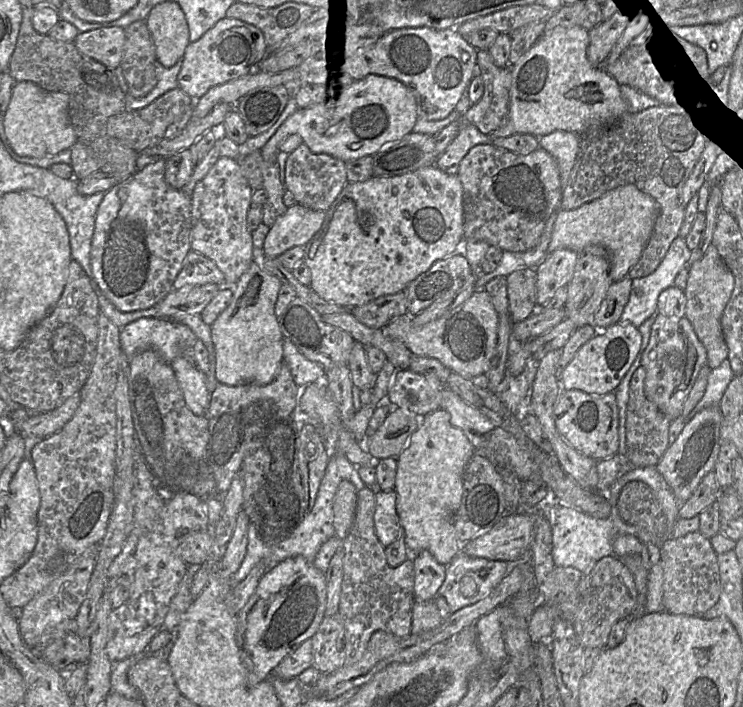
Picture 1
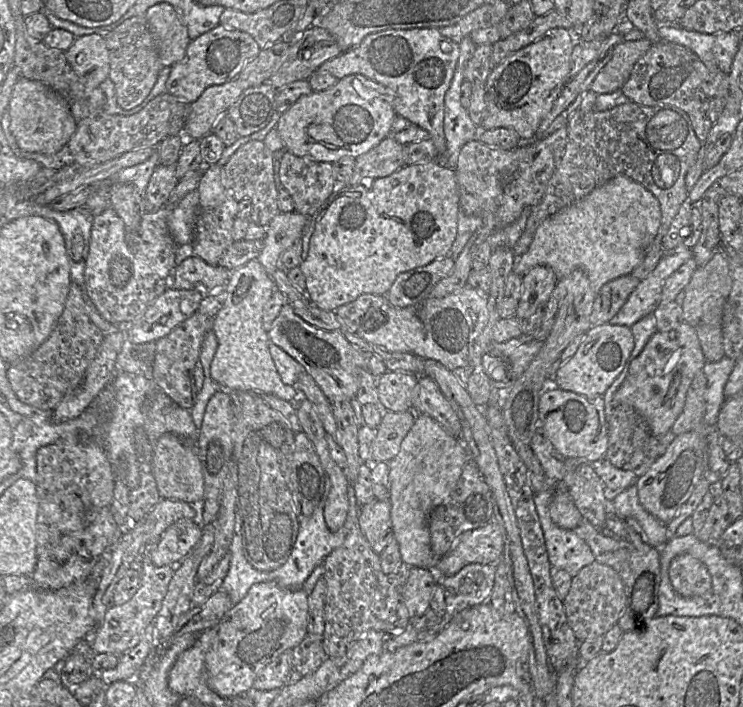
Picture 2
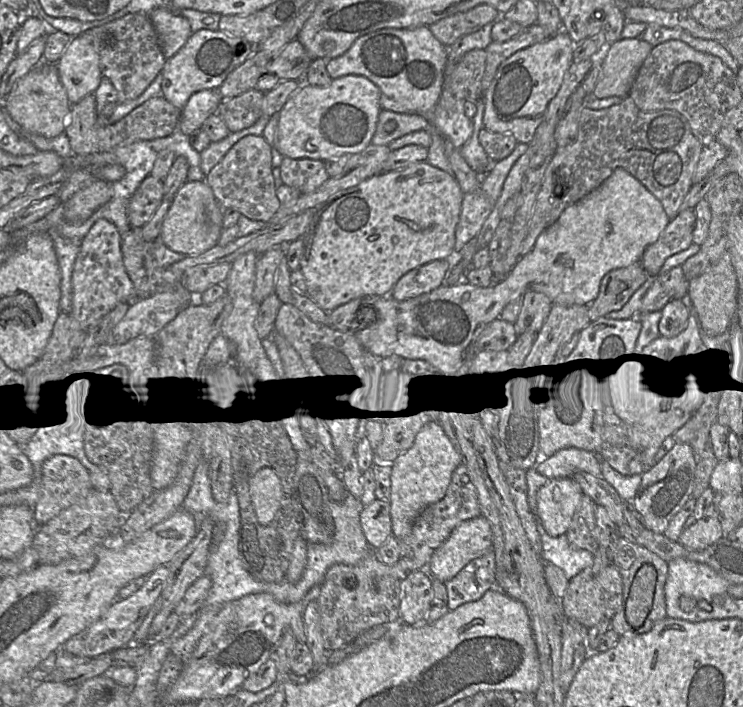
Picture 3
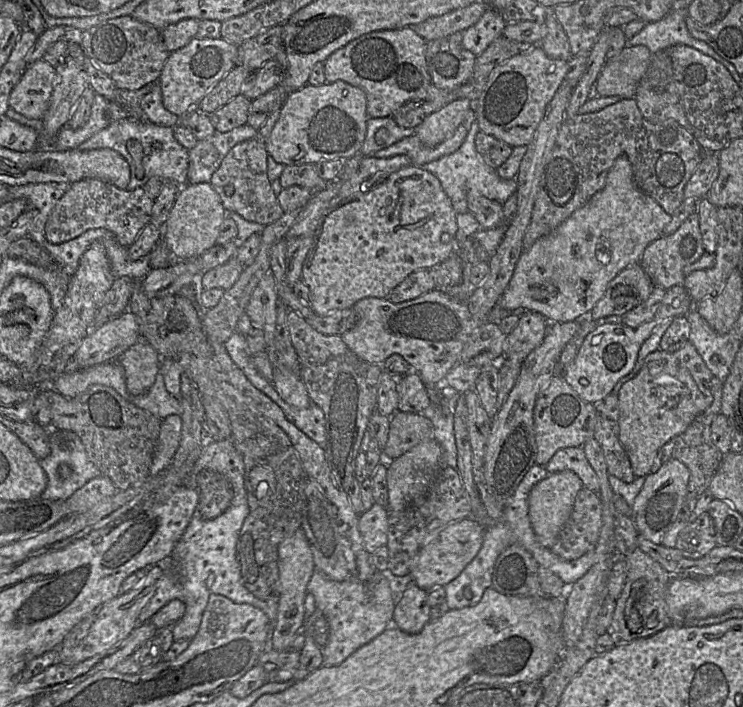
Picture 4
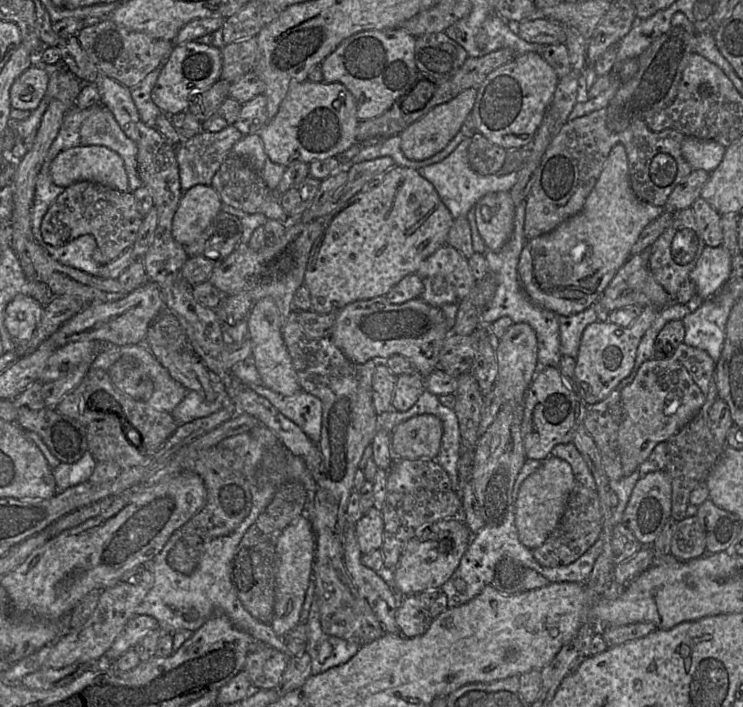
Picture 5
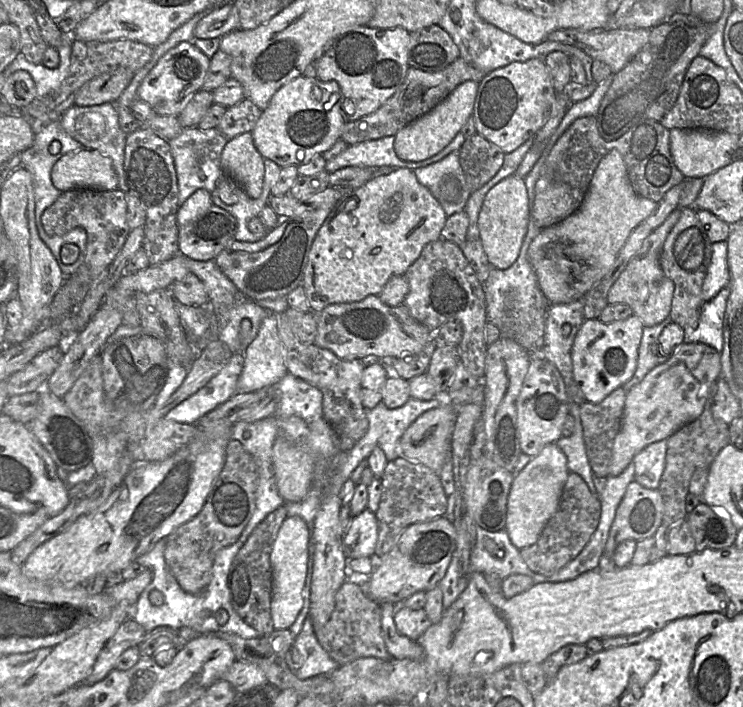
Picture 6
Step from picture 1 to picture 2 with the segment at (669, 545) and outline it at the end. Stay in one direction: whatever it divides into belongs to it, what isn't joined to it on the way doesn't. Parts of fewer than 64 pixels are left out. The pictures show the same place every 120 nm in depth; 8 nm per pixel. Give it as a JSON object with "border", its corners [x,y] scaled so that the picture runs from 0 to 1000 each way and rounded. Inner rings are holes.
{"border":[[[917,784],[900,799],[906,833],[919,844],[943,843],[957,835],[958,819],[950,801],[927,784]]]}

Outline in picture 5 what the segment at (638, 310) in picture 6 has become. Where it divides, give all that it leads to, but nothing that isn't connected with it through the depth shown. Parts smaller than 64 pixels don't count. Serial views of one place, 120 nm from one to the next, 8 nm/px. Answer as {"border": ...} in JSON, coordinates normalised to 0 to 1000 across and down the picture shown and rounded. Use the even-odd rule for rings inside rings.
{"border":[[[873,349],[849,361],[830,383],[806,421],[818,441],[847,431],[890,437],[904,426],[878,389],[872,365]]]}

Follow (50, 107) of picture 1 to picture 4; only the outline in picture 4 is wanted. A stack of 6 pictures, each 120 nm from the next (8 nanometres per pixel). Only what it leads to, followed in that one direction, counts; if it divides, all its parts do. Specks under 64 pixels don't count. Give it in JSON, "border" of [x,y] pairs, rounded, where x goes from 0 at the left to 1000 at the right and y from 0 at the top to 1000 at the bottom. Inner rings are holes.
{"border":[[[52,83],[39,92],[17,124],[12,151],[39,168],[57,170],[77,112],[75,96]]]}

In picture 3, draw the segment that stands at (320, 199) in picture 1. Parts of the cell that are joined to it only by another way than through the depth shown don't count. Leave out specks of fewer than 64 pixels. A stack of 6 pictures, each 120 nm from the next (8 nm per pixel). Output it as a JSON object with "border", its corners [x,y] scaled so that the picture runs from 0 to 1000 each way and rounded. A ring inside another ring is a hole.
{"border":[[[381,222],[376,239],[381,260],[398,266],[405,274],[423,272],[443,252],[433,226]]]}

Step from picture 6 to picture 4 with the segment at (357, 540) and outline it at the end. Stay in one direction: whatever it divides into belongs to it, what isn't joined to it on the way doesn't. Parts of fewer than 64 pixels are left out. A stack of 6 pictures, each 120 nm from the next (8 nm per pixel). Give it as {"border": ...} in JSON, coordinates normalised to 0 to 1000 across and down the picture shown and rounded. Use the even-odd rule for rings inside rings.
{"border":[[[503,711],[498,721],[483,728],[482,748],[489,762],[490,775],[497,784],[521,771],[522,720]]]}

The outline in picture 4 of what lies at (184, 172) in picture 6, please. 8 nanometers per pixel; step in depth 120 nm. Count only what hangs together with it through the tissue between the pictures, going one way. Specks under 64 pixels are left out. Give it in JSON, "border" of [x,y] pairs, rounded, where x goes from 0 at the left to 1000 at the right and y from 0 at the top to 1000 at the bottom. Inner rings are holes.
{"border":[[[330,175],[299,188],[291,187],[268,198],[254,215],[252,255],[254,260],[280,259],[303,221],[319,204],[349,195],[347,184]]]}

